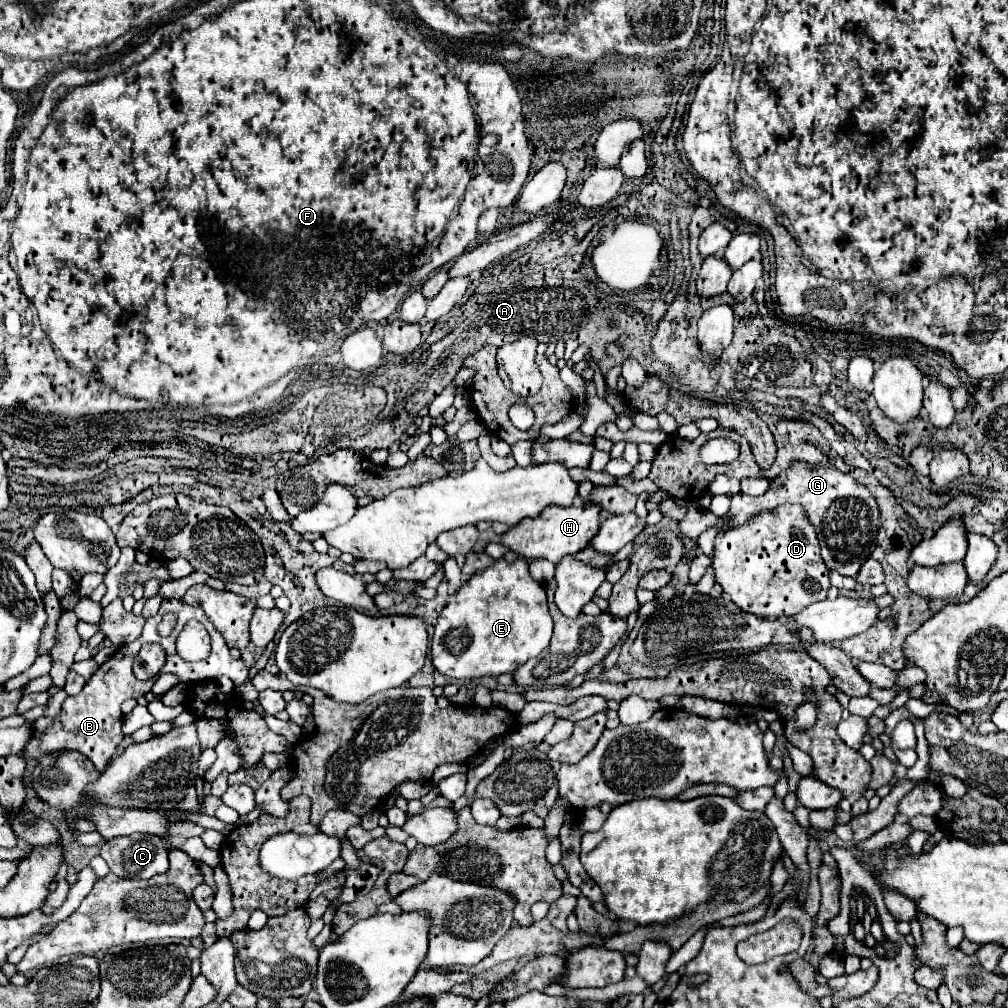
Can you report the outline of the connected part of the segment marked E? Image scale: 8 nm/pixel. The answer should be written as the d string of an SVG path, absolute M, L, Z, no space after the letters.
M498 559L488 569L474 573L442 609L432 641L432 661L442 675L454 679L496 677L514 673L516 667L544 651L550 639L552 617L544 585L532 579L524 559L514 563Z

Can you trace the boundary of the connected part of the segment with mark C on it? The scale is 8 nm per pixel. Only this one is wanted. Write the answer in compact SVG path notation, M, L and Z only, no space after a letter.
M138 833L110 839L102 845L100 857L122 879L150 879L166 873L170 867L168 847L156 835Z

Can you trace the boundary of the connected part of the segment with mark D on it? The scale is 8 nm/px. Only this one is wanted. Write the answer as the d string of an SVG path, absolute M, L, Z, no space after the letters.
M780 505L770 511L762 511L754 515L744 525L732 527L722 533L714 541L714 557L716 581L730 595L730 599L742 607L742 611L750 611L754 615L762 615L764 619L776 619L780 615L796 615L804 607L814 601L826 599L826 591L830 587L828 567L820 555L818 533L810 519L806 517L806 509L802 505Z

